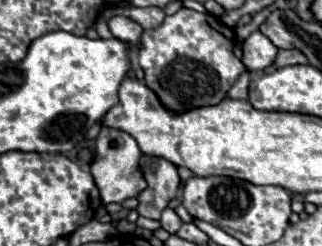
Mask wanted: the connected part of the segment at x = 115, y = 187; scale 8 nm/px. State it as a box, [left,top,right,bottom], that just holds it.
[91,127,143,203]

